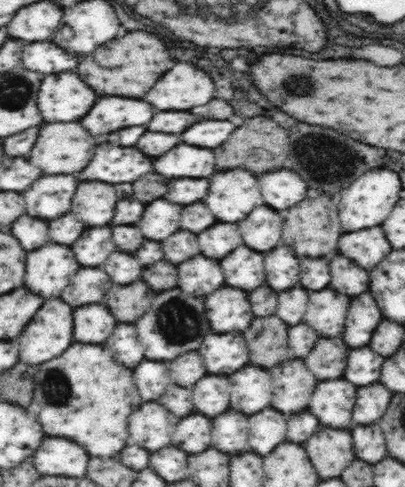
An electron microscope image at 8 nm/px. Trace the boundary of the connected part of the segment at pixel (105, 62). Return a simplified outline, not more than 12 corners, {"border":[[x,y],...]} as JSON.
{"border":[[144,31],[104,43],[76,73],[100,95],[142,99],[172,67]]}

